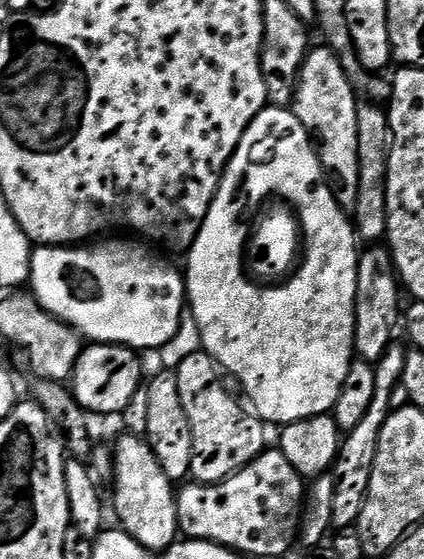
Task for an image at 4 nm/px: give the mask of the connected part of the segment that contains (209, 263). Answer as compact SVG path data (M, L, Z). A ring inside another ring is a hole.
M290 109L262 110L251 121L250 128L241 140L239 150L243 152L251 150L247 162L255 166L255 174L267 185L267 191L256 196L255 207L252 208L251 214L244 216L243 227L239 227L235 226L235 210L241 209L243 202L239 198L231 198L230 177L224 176L219 181L219 190L215 193L213 204L201 224L201 232L186 255L188 258L187 270L185 269L185 298L189 303L189 313L197 320L197 328L201 328L203 350L210 354L224 371L227 369L229 373L235 374L236 380L243 385L243 390L247 393L248 400L251 401L250 409L262 418L264 423L286 424L300 422L318 414L331 414L337 404L337 396L341 396L341 384L345 384L345 376L349 376L349 368L356 357L355 297L357 296L357 268L361 246L357 241L352 219L339 207L333 196L331 185L327 183L327 177L323 174L323 166L319 163L316 143L301 124L301 120Z

